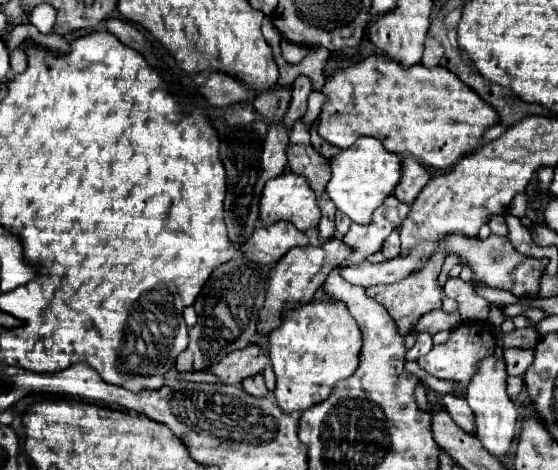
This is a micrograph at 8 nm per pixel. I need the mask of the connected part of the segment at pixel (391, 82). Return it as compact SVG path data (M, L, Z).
M371 55L359 63L335 69L327 77L327 83L321 91L329 97L321 111L319 125L319 135L325 141L345 149L351 147L357 137L369 135L379 139L387 151L413 155L417 161L435 169L447 169L457 163L461 155L479 149L485 131L499 123L499 113L489 103L485 103L471 87L467 87L453 71L441 65L427 69L419 63L411 69L403 69L385 55Z

